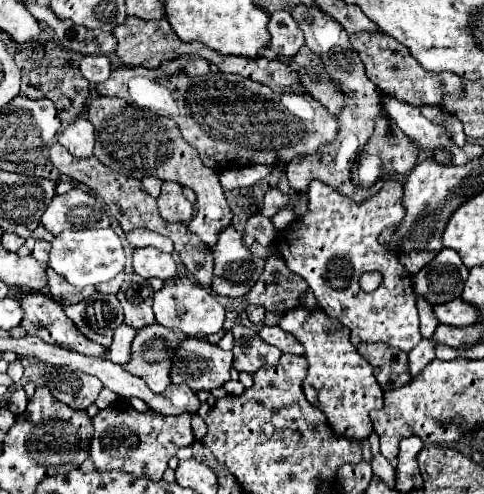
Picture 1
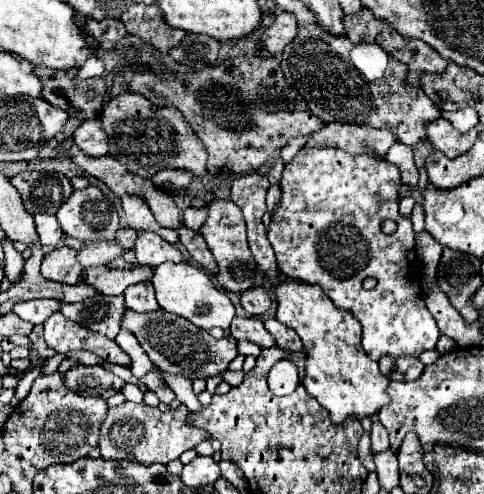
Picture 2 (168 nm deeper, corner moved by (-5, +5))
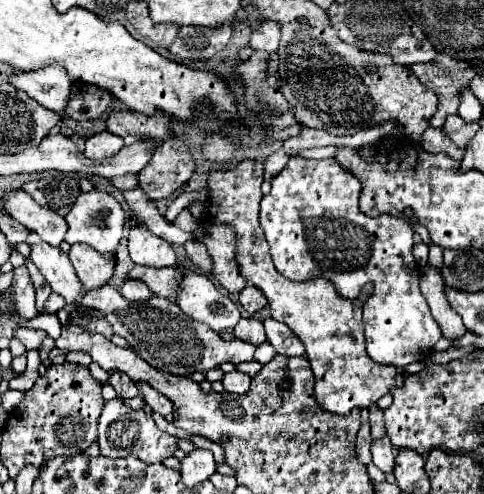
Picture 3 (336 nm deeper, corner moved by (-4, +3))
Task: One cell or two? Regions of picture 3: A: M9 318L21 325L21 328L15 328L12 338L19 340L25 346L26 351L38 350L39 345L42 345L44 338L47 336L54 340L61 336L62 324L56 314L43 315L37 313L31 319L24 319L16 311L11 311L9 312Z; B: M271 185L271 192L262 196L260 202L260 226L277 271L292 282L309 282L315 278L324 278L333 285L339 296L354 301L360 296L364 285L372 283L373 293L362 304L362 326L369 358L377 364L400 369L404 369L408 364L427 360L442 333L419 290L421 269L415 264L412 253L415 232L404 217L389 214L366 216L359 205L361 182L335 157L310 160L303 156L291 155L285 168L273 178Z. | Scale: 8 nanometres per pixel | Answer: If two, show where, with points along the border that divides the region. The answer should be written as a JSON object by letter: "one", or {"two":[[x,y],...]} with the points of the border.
{"A":{"two":[[21,327],[38,328],[47,335]]},"B":"one"}

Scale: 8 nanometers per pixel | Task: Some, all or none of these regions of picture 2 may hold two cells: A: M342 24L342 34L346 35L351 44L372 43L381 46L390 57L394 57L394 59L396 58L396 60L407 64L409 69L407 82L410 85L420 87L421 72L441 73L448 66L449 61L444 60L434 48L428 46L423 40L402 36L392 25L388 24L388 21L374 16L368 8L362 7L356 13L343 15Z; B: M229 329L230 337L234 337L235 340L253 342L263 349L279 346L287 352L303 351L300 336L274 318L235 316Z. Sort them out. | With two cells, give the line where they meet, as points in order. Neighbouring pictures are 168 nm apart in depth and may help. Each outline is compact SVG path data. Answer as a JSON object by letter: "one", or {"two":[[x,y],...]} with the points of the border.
{"A":"one","B":{"two":[[264,318],[263,325],[273,338],[275,345]]}}

